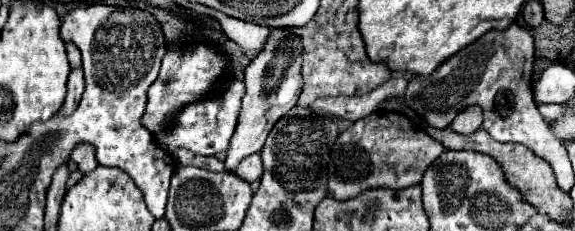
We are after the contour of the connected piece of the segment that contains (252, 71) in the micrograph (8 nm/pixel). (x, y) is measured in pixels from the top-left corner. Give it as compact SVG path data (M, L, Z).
M276 29L270 35L264 51L244 71L246 95L242 99L238 125L236 125L236 131L230 139L228 155L224 161L228 173L232 173L244 157L260 153L260 149L264 147L264 141L266 141L270 129L274 127L274 123L280 117L284 117L296 105L296 101L302 93L302 85L304 85L304 81L300 77L300 67L302 67L300 49L302 49L302 45L300 45L298 37L292 37L286 29Z

